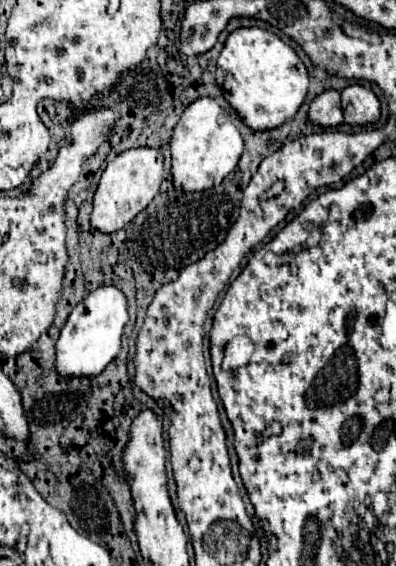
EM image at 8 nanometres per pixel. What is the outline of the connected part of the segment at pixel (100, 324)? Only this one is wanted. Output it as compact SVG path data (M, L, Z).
M100 286L78 302L56 340L56 372L60 378L98 376L120 352L120 340L128 322L126 296L114 286Z

